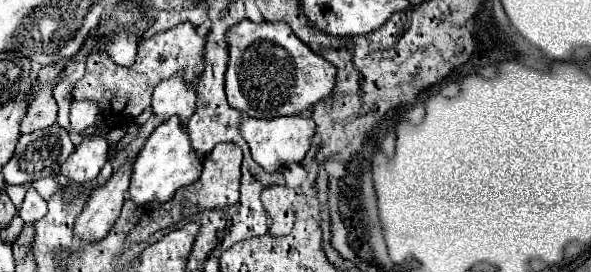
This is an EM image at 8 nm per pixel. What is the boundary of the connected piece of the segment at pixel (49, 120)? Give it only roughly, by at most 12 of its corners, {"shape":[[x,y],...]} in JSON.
{"shape":[[44,86],[20,122],[20,132],[48,128],[58,104]]}

